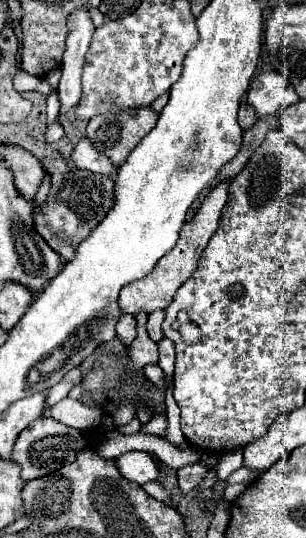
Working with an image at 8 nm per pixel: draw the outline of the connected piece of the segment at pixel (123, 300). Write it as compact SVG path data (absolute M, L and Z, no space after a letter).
M223 180L219 184L215 184L211 188L211 192L207 194L207 198L203 200L201 208L197 210L197 214L193 216L191 222L187 222L181 230L181 236L179 236L179 242L173 250L169 250L153 268L151 274L147 274L145 278L141 280L135 280L131 284L127 284L121 294L119 294L119 308L127 314L137 314L139 310L151 314L153 310L159 310L159 308L167 308L169 302L173 300L175 292L179 290L179 286L195 272L197 268L197 262L199 262L199 256L201 252L205 250L209 238L213 236L213 232L217 230L219 226L219 218L221 218L221 210L225 208L227 204L227 188L229 188L231 180Z

